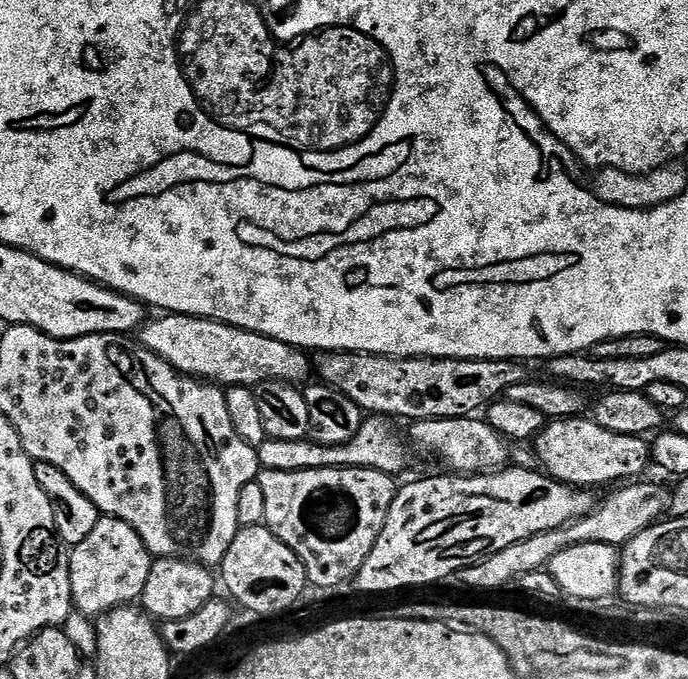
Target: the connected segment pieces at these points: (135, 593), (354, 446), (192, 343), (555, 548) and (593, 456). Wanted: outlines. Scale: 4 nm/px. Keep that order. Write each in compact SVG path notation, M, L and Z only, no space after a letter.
M101 515L98 526L94 526L94 530L90 530L90 535L82 538L82 542L75 544L71 552L67 557L68 577L70 578L72 603L77 613L89 618L99 618L116 608L135 605L143 597L146 578L150 578L154 557L137 532L126 522L113 516Z
M368 418L363 421L361 428L354 434L348 444L336 447L324 447L315 444L312 440L285 440L265 439L264 443L256 448L260 459L261 469L282 470L283 472L297 472L298 470L318 470L319 468L373 468L379 472L397 474L404 468L408 460L409 445L391 428L389 421L384 418Z
M160 314L157 317L157 320L149 319L139 329L139 343L143 344L147 352L153 352L157 358L165 360L173 370L182 376L211 382L217 386L223 386L225 389L255 389L256 385L267 380L285 380L287 384L299 385L300 380L307 378L308 372L310 376L310 360L307 360L309 357L301 349L292 348L286 342L278 342L269 336L235 328L229 324L220 324L216 320L204 320L200 316Z
M632 482L627 486L609 491L612 493L605 500L603 497L597 503L595 512L590 513L589 516L583 516L581 520L573 520L563 528L546 530L522 542L514 542L514 546L506 546L506 550L463 569L462 577L464 576L465 582L472 588L504 588L507 584L515 585L526 574L547 569L550 558L554 558L554 554L575 544L615 544L617 546L627 544L639 532L657 523L670 508L669 489L659 488L656 484L640 483L644 482Z
M556 418L545 423L534 441L534 447L536 456L540 459L539 467L552 479L561 484L571 484L573 488L600 490L603 484L616 486L621 482L632 482L643 477L640 475L650 468L650 444L645 437L610 434L610 430L602 430L602 426L598 426L591 418Z

